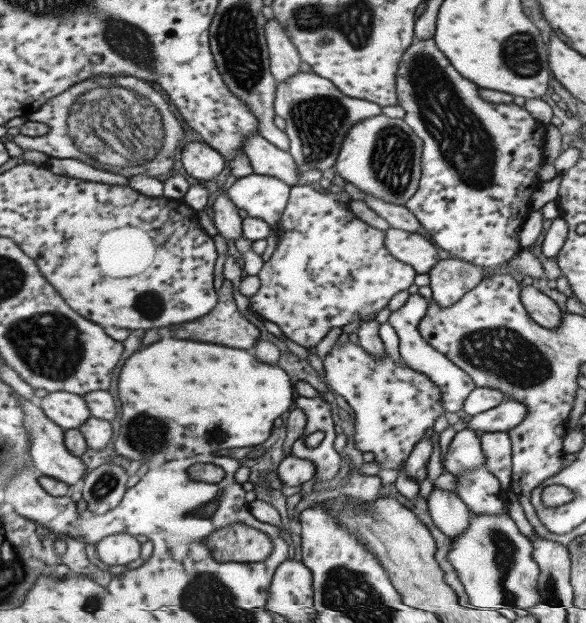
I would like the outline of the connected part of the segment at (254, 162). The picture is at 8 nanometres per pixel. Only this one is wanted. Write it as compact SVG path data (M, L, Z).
M258 133L243 141L241 150L249 159L253 174L277 178L290 187L297 184L302 174L287 151L275 148Z

